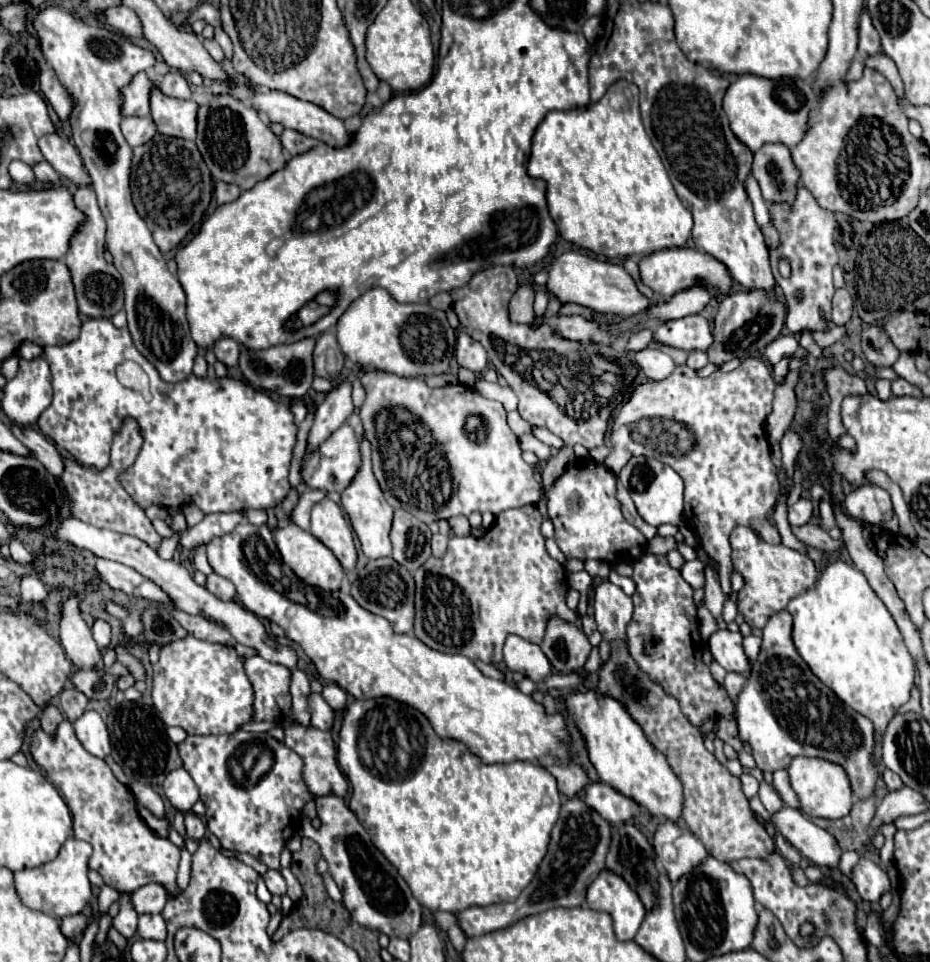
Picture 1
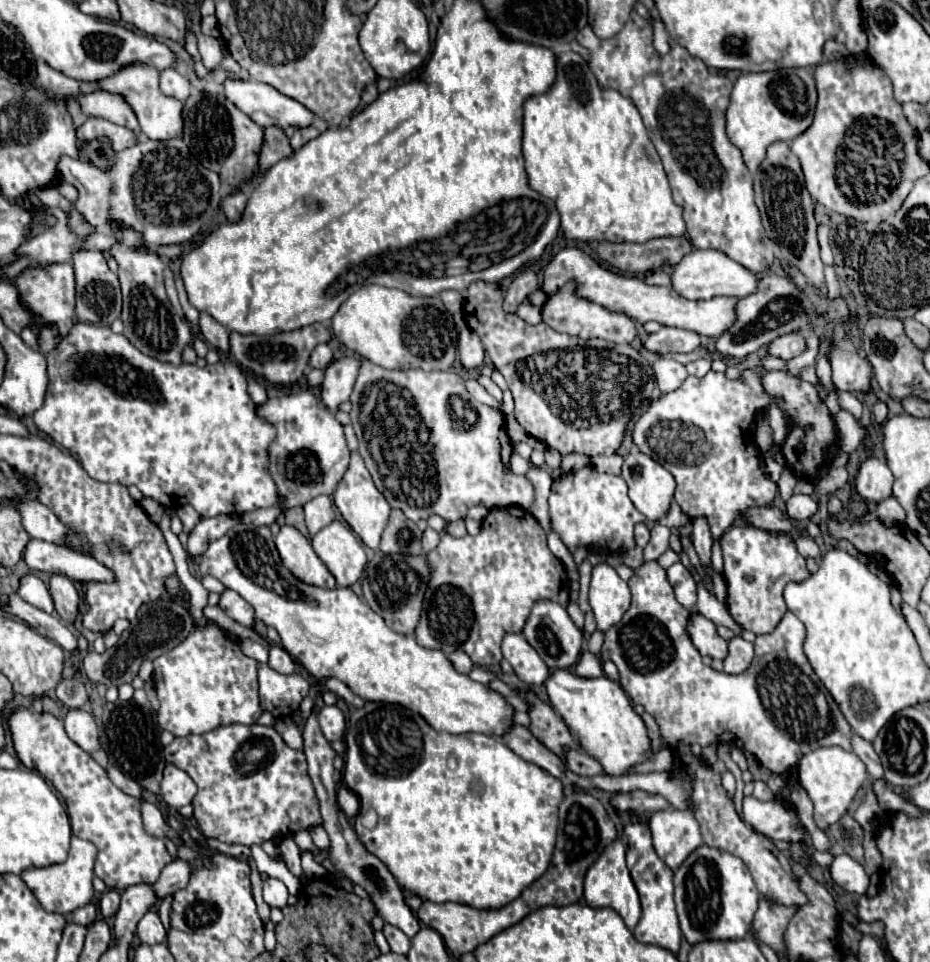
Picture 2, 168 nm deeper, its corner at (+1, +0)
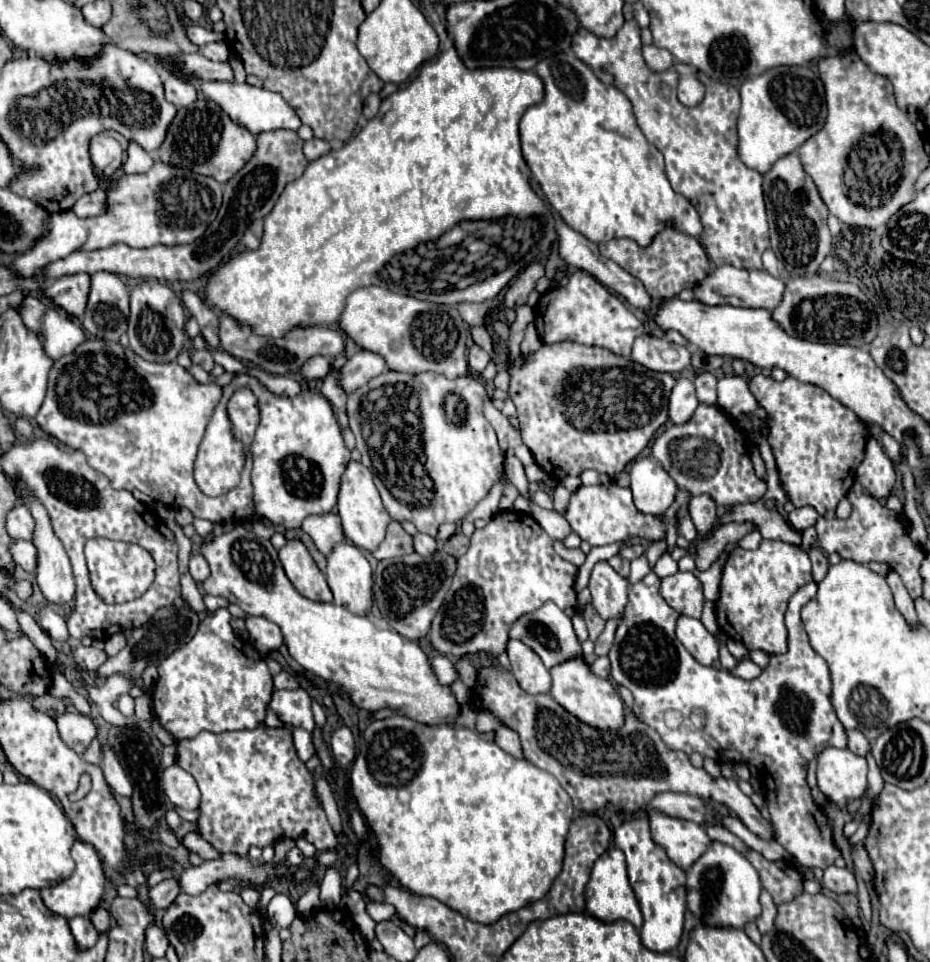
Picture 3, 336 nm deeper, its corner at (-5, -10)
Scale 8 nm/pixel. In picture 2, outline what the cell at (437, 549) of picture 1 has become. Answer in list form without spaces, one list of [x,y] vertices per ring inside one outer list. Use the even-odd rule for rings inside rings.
[[[426,529],[424,535],[422,535],[422,547],[424,547],[424,553],[430,553],[432,549],[438,547],[438,541],[440,541],[440,533],[434,531],[434,529]]]

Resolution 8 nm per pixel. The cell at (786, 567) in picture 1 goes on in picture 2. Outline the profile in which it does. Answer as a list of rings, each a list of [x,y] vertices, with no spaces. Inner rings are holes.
[[[742,523],[730,527],[722,539],[720,547],[724,553],[724,579],[728,585],[728,611],[742,629],[756,635],[770,633],[786,613],[786,603],[782,601],[782,591],[790,581],[808,579],[806,559],[796,551],[790,535],[768,533],[754,525]]]

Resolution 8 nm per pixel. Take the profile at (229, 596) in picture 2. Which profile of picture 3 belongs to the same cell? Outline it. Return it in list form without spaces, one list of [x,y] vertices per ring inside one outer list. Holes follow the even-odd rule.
[[[248,617],[246,627],[250,633],[250,641],[262,655],[268,655],[274,649],[280,649],[280,645],[284,643],[280,627],[264,617]]]

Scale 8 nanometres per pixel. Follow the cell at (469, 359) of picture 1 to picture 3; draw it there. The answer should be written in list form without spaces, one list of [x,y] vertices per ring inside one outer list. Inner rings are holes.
[[[472,345],[472,347],[470,347],[468,365],[470,365],[470,371],[472,371],[472,373],[482,373],[484,367],[488,365],[488,361],[490,361],[490,355],[488,355],[482,347],[478,347],[478,345]]]

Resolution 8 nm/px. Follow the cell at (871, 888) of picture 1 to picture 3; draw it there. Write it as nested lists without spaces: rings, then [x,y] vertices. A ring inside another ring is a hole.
[[[826,867],[824,869],[824,877],[822,877],[822,885],[834,893],[856,893],[856,877],[854,873],[850,873],[848,869],[840,869],[840,867]]]

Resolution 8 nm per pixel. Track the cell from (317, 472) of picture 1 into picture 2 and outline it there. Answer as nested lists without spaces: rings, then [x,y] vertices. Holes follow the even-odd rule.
[[[310,391],[274,397],[266,405],[260,405],[258,413],[278,429],[274,445],[270,447],[270,473],[278,485],[280,497],[286,497],[286,507],[304,505],[316,495],[332,495],[350,463],[344,427],[336,417],[324,409]]]

